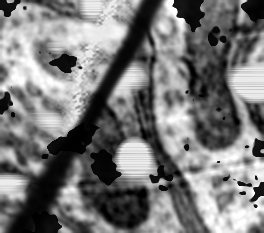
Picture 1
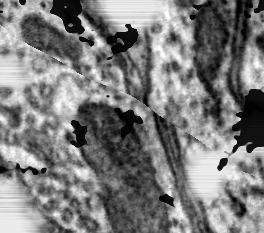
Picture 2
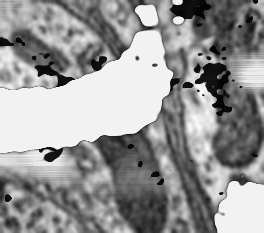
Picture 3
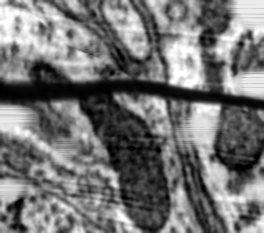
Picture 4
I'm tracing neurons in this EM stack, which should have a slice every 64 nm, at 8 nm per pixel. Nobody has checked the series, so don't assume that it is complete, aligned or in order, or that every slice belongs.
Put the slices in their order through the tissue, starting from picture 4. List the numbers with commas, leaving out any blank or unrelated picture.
4, 3, 1, 2

